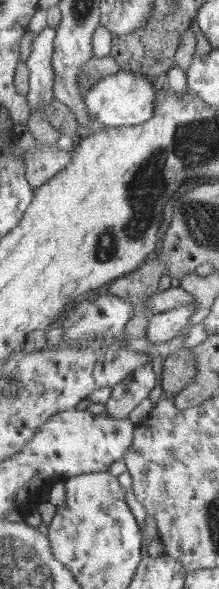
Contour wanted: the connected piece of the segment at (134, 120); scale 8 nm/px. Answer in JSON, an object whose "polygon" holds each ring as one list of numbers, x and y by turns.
{"polygon":[[120,70,117,74,104,78,83,98,91,120,109,128,127,127,141,125,155,117,158,90,151,80,147,80,143,71,125,72]]}

